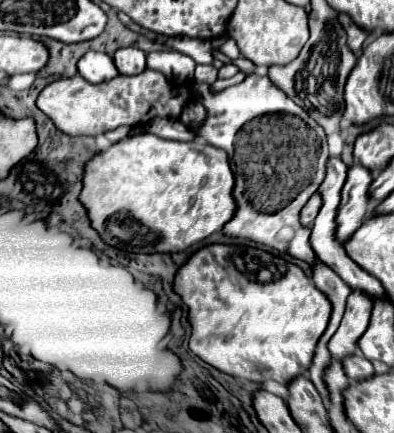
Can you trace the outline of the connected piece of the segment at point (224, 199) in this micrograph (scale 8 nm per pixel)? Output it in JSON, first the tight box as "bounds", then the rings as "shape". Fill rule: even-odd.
{"bounds":[80,134,236,252],"shape":[[[132,134],[116,144],[112,144],[108,150],[102,150],[98,152],[94,158],[90,158],[90,162],[84,166],[84,188],[82,188],[82,194],[80,194],[80,202],[82,206],[88,210],[88,216],[90,216],[90,222],[92,222],[92,228],[98,230],[98,234],[102,236],[102,240],[110,246],[116,246],[116,248],[122,248],[122,250],[128,250],[128,252],[182,252],[186,250],[188,246],[192,244],[198,244],[202,242],[204,238],[208,238],[210,234],[218,232],[236,212],[236,202],[232,198],[232,188],[234,188],[234,174],[228,166],[228,156],[224,150],[218,150],[216,146],[210,146],[206,142],[174,142],[174,140],[164,140],[164,138],[158,138],[154,134]]]}

